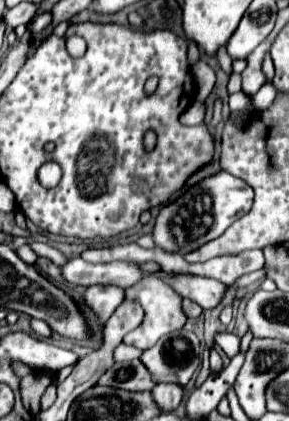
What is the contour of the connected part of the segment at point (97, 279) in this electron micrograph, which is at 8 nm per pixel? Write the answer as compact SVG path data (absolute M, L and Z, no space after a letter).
M81 257L69 259L61 267L61 275L67 283L73 285L115 285L115 287L129 287L133 281L141 277L141 271L137 265L129 265L127 261L113 261L105 265L93 265L85 263Z

